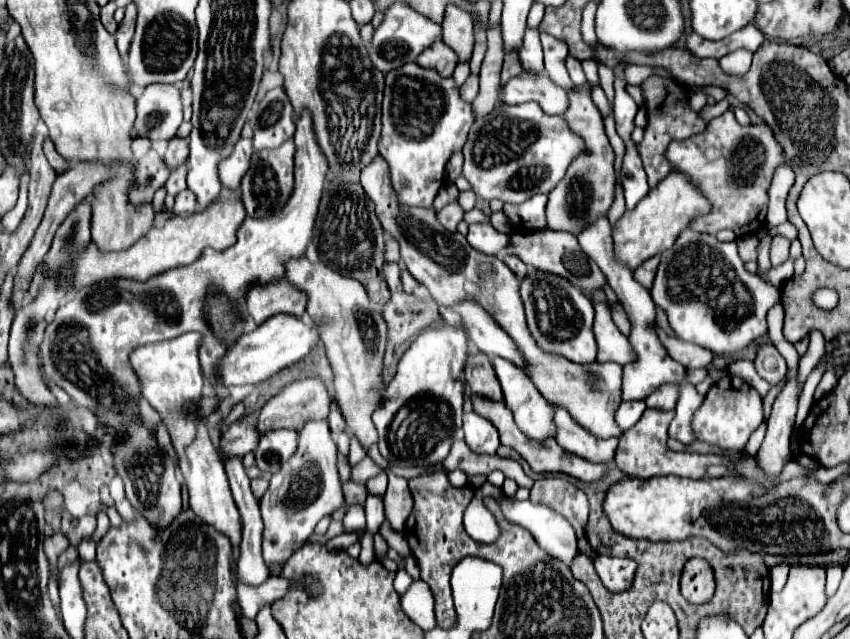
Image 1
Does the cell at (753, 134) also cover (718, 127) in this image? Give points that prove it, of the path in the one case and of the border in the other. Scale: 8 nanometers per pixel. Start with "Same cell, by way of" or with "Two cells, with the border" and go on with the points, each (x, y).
Same cell, by way of (736, 131)

